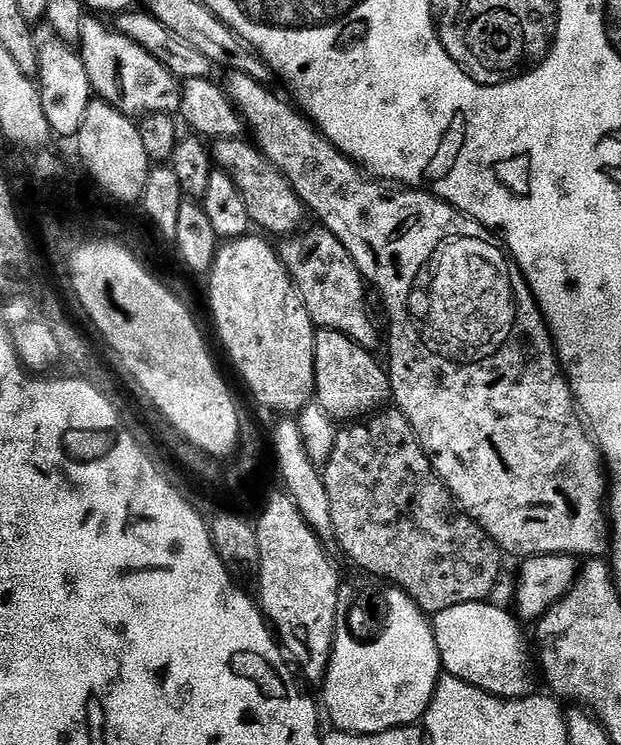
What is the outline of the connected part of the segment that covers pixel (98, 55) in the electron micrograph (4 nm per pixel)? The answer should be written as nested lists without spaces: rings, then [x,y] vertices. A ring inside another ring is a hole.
[[[92,14],[85,15],[78,41],[78,51],[93,93],[124,116],[143,118],[153,112],[179,113],[181,81],[142,45],[95,18],[100,19]]]

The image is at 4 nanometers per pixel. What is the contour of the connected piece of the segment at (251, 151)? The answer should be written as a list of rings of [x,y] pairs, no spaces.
[[[237,138],[215,141],[210,148],[215,167],[232,179],[234,186],[240,191],[240,197],[246,202],[246,210],[255,227],[265,228],[260,230],[265,233],[273,232],[274,235],[280,236],[279,238],[288,238],[299,233],[305,227],[304,203],[298,198],[287,178],[262,155],[255,143],[245,140]]]

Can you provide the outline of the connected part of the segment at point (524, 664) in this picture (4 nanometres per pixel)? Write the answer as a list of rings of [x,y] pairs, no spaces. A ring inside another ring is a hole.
[[[466,602],[431,617],[443,671],[509,700],[533,695],[537,661],[528,653],[521,621],[496,602]]]

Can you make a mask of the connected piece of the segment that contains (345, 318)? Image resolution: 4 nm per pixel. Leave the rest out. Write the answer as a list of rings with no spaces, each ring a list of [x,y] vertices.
[[[322,226],[309,227],[299,234],[283,241],[278,251],[280,259],[288,268],[292,280],[304,299],[306,310],[317,329],[329,328],[345,332],[350,339],[363,348],[376,350],[381,347],[382,336],[376,333],[376,324],[368,313],[368,304],[364,301],[366,281],[360,275],[358,266],[350,258],[346,246],[334,238]]]

